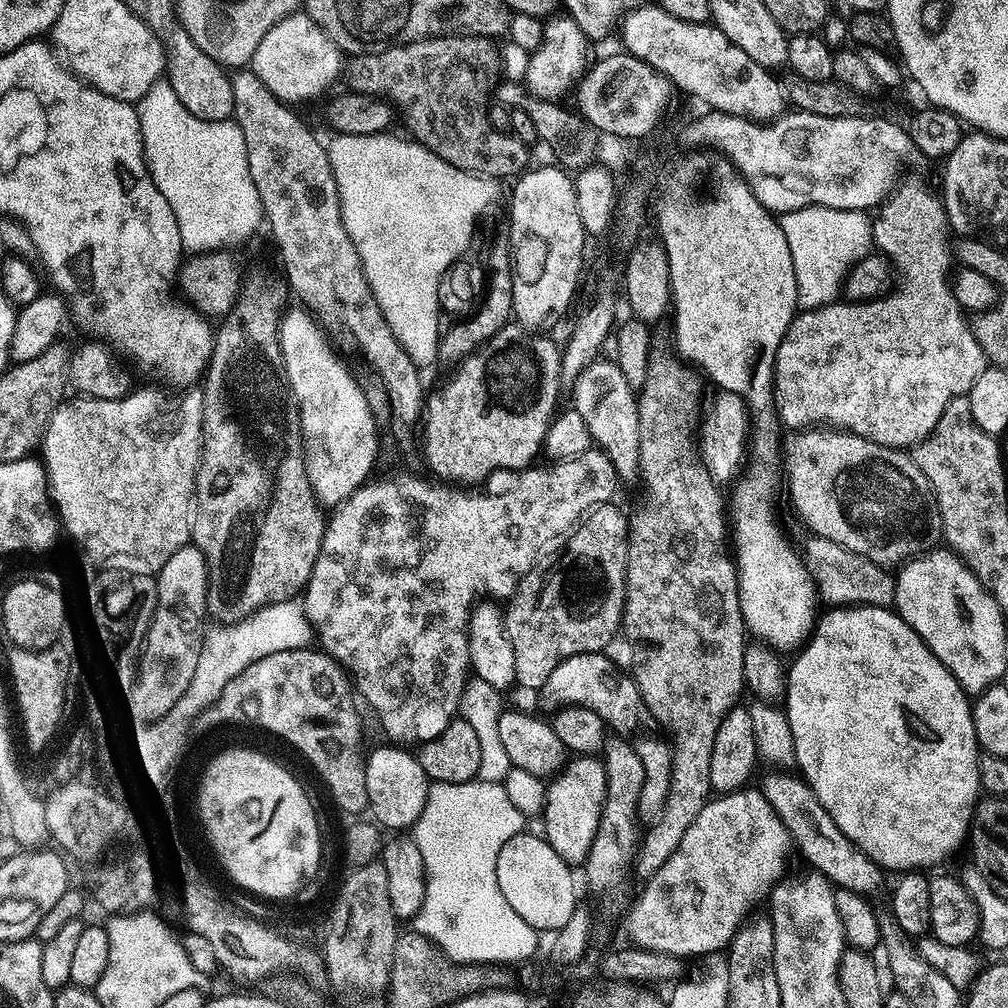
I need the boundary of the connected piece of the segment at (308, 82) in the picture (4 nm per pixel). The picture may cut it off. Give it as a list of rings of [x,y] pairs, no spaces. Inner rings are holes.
[[[297,10],[292,15],[282,18],[270,30],[266,30],[266,38],[258,42],[258,50],[254,50],[250,69],[266,84],[268,90],[272,91],[281,102],[291,102],[290,100],[312,100],[315,96],[320,96],[342,72],[342,53],[336,47],[336,43],[331,40],[325,32],[320,29],[318,22],[314,22],[308,17],[308,13]]]

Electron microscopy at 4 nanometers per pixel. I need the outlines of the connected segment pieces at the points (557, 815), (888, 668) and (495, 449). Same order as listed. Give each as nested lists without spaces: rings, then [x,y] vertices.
[[[577,755],[575,760],[572,766],[570,764],[547,785],[548,802],[542,813],[542,832],[548,844],[565,863],[580,866],[585,863],[596,831],[599,830],[599,822],[607,800],[608,775],[604,769],[603,759]]]
[[[836,606],[821,617],[820,623],[817,625],[816,631],[812,634],[810,641],[799,651],[800,657],[797,658],[786,672],[786,713],[789,724],[793,730],[794,742],[796,746],[796,758],[799,769],[803,769],[803,777],[806,783],[812,787],[814,794],[818,798],[818,802],[822,802],[822,806],[830,814],[830,818],[834,818],[834,822],[838,826],[838,830],[842,830],[842,834],[846,834],[846,838],[850,838],[850,842],[854,842],[875,864],[879,864],[885,870],[893,868],[896,874],[903,874],[913,870],[929,870],[935,864],[943,862],[947,856],[952,856],[960,848],[960,843],[967,841],[970,836],[970,829],[974,823],[974,817],[978,807],[978,801],[982,796],[980,787],[980,758],[982,749],[976,740],[976,727],[974,726],[974,718],[972,717],[972,704],[970,697],[965,692],[964,687],[960,685],[954,678],[954,674],[950,674],[950,670],[946,670],[946,666],[928,649],[926,642],[922,642],[920,635],[914,631],[905,620],[899,616],[892,608],[869,608],[867,606]]]
[[[509,326],[504,328],[494,339],[489,340],[487,344],[481,344],[467,360],[456,370],[456,377],[445,386],[441,392],[436,392],[432,397],[430,395],[426,400],[426,420],[422,426],[422,444],[426,446],[426,456],[429,464],[432,466],[433,472],[443,481],[451,482],[456,486],[476,486],[479,482],[487,481],[488,477],[494,472],[501,470],[523,470],[533,463],[532,460],[536,455],[541,455],[544,447],[544,438],[548,434],[548,425],[553,419],[554,413],[557,411],[556,399],[560,396],[560,384],[562,385],[562,377],[560,374],[560,365],[562,363],[562,352],[552,340],[547,340],[544,334],[529,334],[525,329],[519,326]]]

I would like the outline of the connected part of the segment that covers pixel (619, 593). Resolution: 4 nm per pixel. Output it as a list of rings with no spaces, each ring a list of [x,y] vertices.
[[[609,502],[599,504],[598,507],[592,509],[577,523],[574,531],[567,537],[568,545],[564,548],[564,553],[560,556],[560,561],[545,574],[540,580],[540,589],[537,592],[528,592],[528,588],[524,582],[517,583],[516,593],[510,597],[508,610],[506,608],[506,627],[510,642],[514,648],[514,658],[517,660],[516,681],[517,685],[524,688],[532,688],[539,690],[543,684],[550,678],[550,674],[554,674],[554,670],[563,660],[578,654],[586,654],[587,652],[604,652],[607,649],[607,644],[615,638],[616,632],[621,631],[621,620],[624,617],[624,596],[627,590],[627,554],[628,554],[628,529],[629,517],[624,517],[624,512],[620,508],[615,508],[615,503]]]

